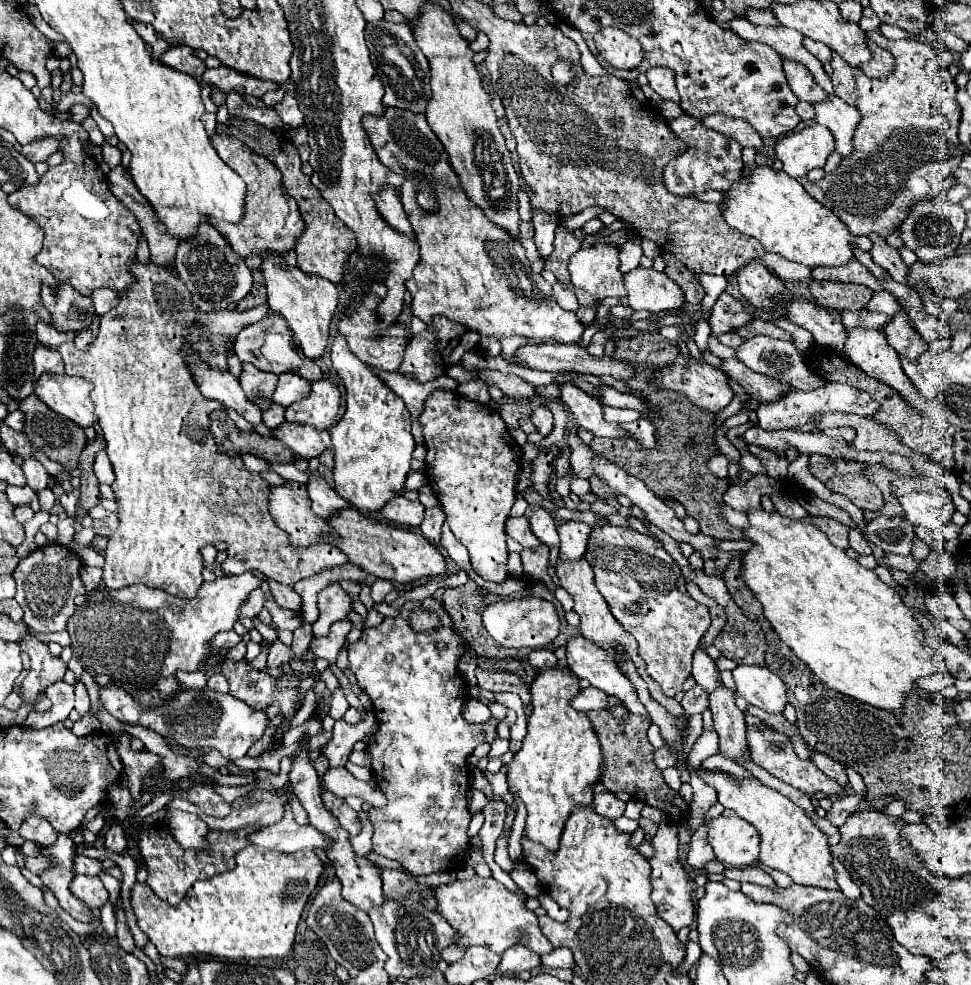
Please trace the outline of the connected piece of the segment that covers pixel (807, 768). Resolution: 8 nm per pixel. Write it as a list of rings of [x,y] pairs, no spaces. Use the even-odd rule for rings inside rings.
[[[747,728],[747,742],[749,742],[749,750],[751,750],[753,762],[757,766],[765,768],[775,778],[783,780],[785,784],[789,784],[789,786],[793,786],[793,788],[809,794],[809,796],[813,796],[815,792],[823,792],[827,796],[843,792],[843,786],[839,786],[835,780],[831,780],[829,776],[825,776],[811,760],[799,760],[797,754],[793,752],[789,740],[783,734],[775,732],[773,728],[763,728],[763,730],[759,730],[759,728]]]

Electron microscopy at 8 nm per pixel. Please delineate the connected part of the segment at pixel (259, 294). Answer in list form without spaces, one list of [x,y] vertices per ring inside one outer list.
[[[255,282],[255,284],[253,284],[253,288],[251,288],[251,292],[247,294],[247,298],[245,298],[245,300],[241,300],[241,302],[237,304],[237,310],[255,308],[255,306],[265,304],[265,302],[267,302],[267,290],[265,290],[265,284]]]

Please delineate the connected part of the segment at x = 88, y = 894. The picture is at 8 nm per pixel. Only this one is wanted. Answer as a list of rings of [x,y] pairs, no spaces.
[[[75,876],[71,882],[71,892],[81,898],[89,908],[101,908],[109,900],[109,892],[97,876]]]

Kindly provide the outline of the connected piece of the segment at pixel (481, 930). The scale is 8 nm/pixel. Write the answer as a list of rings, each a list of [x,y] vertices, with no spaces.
[[[473,876],[471,880],[455,880],[451,884],[435,888],[435,896],[439,900],[439,914],[457,930],[461,932],[461,942],[457,942],[463,948],[469,946],[487,946],[495,954],[503,954],[507,948],[521,944],[529,946],[535,954],[549,954],[553,952],[551,942],[539,928],[539,920],[535,912],[525,908],[525,896],[507,890],[503,884],[499,884],[495,878],[479,878]]]

